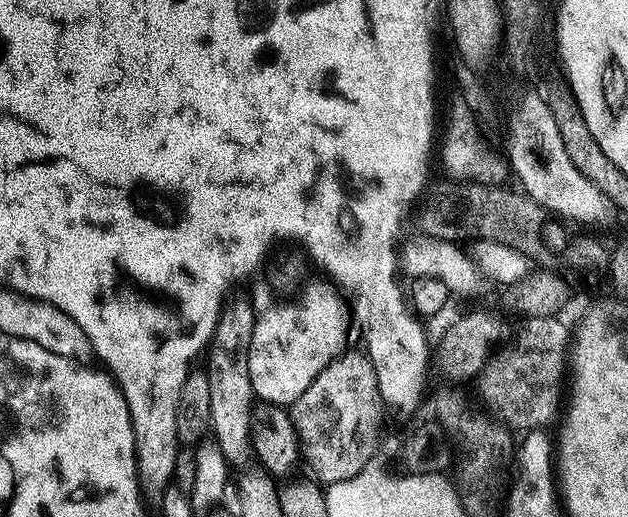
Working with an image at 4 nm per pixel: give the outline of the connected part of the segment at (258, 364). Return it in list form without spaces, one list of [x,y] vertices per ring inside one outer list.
[[[312,294],[301,306],[276,306],[257,317],[254,324],[254,336],[250,340],[248,367],[252,393],[261,403],[270,406],[291,407],[292,403],[310,388],[310,384],[330,364],[333,358],[345,353],[344,341],[348,338],[348,326],[340,315],[340,306],[324,294]]]

